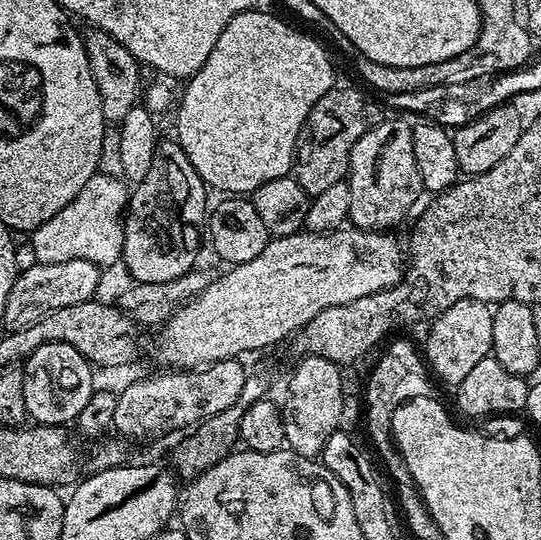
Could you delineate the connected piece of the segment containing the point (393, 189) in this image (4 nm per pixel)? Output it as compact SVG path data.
M383 118L373 126L367 127L365 134L360 138L360 142L356 142L356 146L352 146L352 154L350 155L350 170L348 173L348 183L350 185L350 193L352 194L352 206L350 207L349 223L355 228L363 228L369 232L385 232L394 230L394 227L405 218L410 212L410 207L418 200L418 195L423 195L424 189L420 182L420 170L416 170L416 154L412 154L412 124L406 120L389 120Z

